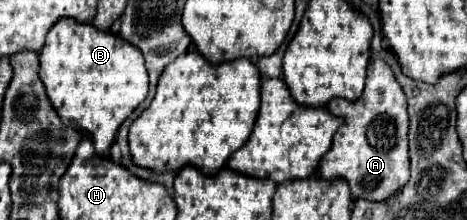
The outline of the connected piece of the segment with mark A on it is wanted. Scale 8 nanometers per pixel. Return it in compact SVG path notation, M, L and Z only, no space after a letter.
M372 60L368 64L368 76L364 94L358 100L332 98L328 110L344 118L332 140L332 148L320 162L320 176L334 178L344 176L350 184L354 198L364 200L386 200L396 194L410 178L410 158L408 158L408 112L406 96L396 82L392 68L382 60Z

